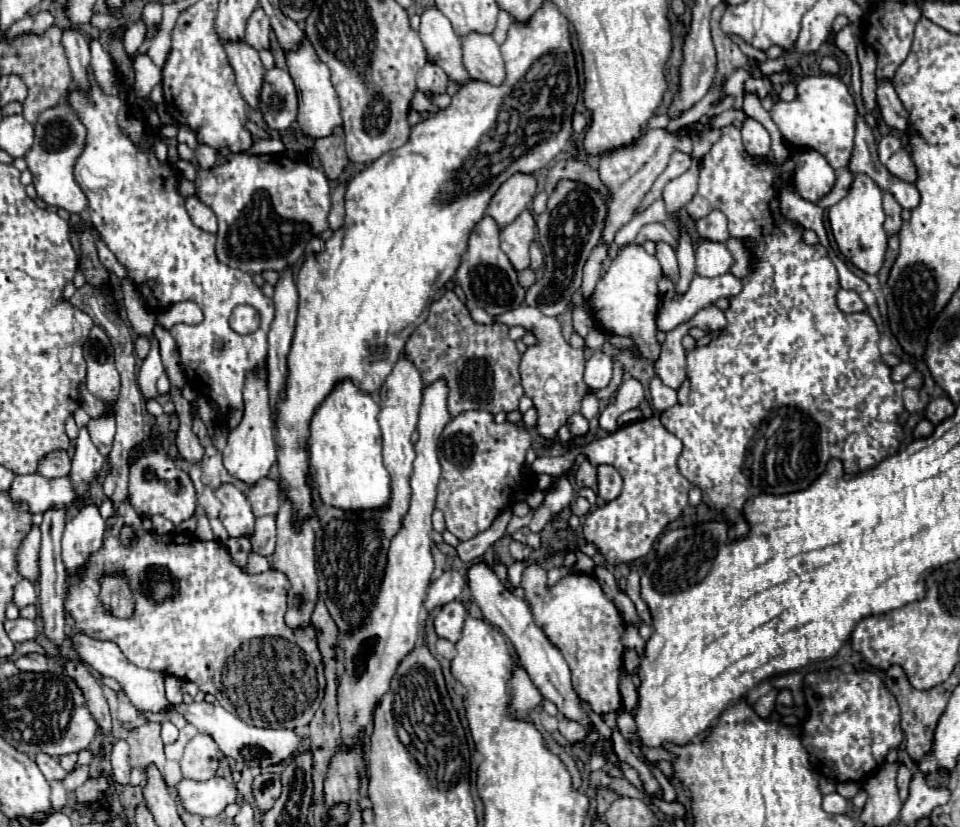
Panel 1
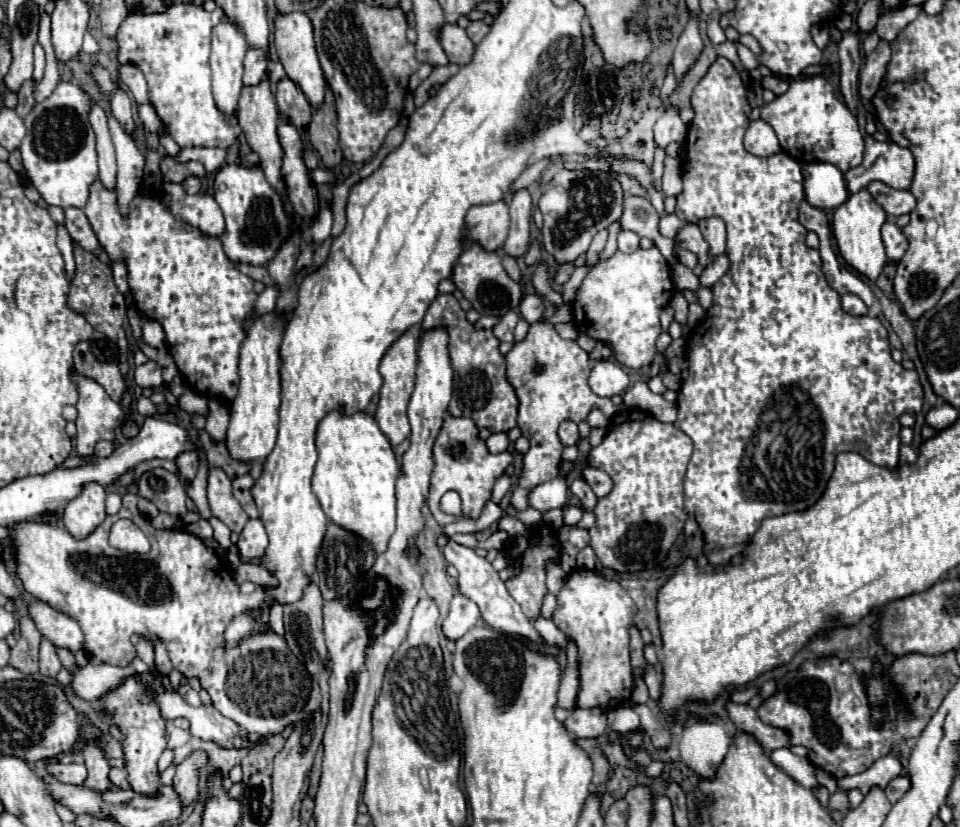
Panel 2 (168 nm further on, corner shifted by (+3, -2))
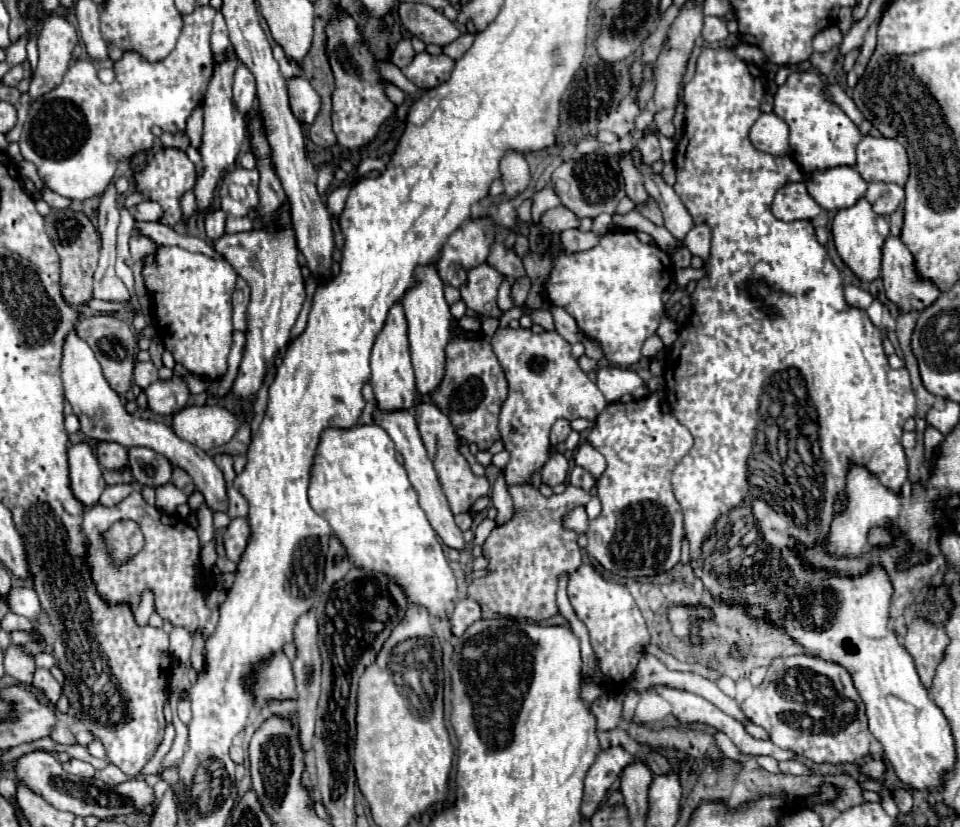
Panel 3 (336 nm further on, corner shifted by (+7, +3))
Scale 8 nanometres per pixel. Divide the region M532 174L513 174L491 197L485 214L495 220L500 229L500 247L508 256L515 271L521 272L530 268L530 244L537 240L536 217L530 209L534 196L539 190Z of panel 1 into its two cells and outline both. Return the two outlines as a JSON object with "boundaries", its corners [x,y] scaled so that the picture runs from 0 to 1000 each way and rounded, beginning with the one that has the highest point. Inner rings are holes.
{"boundaries":[[[[534,210],[511,238],[505,259],[516,266],[520,277],[534,270],[545,254],[552,252],[556,237],[561,230],[554,210]]],[[[552,252],[545,254],[530,273],[521,277],[522,302],[539,330],[552,324],[552,295],[558,290],[558,262]]]]}

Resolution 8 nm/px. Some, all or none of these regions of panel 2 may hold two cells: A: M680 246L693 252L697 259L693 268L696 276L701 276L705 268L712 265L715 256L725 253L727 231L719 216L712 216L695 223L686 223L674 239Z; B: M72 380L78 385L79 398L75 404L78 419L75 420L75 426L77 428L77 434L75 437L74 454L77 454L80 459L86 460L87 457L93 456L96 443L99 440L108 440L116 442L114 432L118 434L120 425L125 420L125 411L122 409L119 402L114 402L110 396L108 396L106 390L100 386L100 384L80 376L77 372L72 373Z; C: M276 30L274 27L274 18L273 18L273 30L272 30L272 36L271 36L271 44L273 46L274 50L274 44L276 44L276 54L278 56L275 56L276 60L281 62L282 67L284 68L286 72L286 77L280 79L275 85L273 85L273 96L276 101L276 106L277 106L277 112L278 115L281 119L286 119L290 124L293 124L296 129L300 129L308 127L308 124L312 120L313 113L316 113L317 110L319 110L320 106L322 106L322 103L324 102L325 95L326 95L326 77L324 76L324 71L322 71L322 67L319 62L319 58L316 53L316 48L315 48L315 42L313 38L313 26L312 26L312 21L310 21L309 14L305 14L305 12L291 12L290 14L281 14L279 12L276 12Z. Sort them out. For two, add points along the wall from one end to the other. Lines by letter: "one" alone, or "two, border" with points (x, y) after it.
A: two, border (695, 222), (704, 240), (713, 257)
B: one
C: two, border (286, 77), (302, 92), (313, 112)

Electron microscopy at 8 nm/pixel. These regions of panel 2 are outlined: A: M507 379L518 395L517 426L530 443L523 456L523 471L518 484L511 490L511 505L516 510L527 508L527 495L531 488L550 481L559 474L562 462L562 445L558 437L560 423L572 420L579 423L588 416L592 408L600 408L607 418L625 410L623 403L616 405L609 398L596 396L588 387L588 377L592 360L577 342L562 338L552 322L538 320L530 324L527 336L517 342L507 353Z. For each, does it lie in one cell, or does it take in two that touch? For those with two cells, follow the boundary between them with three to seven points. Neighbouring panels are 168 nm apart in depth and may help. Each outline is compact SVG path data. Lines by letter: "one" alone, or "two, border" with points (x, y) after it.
A: one

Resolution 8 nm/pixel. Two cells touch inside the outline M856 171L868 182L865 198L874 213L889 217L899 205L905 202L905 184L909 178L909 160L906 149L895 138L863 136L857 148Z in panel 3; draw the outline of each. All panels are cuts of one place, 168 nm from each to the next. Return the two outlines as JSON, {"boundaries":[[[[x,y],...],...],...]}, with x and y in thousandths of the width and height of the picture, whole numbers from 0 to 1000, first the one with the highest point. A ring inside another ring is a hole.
{"boundaries":[[[[899,164],[890,203],[904,222],[921,220],[942,227],[947,215],[944,180],[932,167]]],[[[905,221],[901,239],[909,250],[910,258],[926,262],[936,248],[943,244],[943,230],[929,221]]]]}

